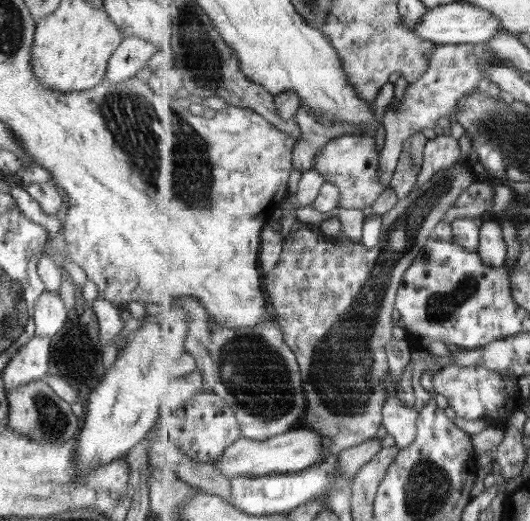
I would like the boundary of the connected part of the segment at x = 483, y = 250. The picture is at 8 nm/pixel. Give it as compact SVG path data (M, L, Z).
M487 221L483 225L482 245L479 251L491 267L502 267L508 263L510 244L502 224Z

